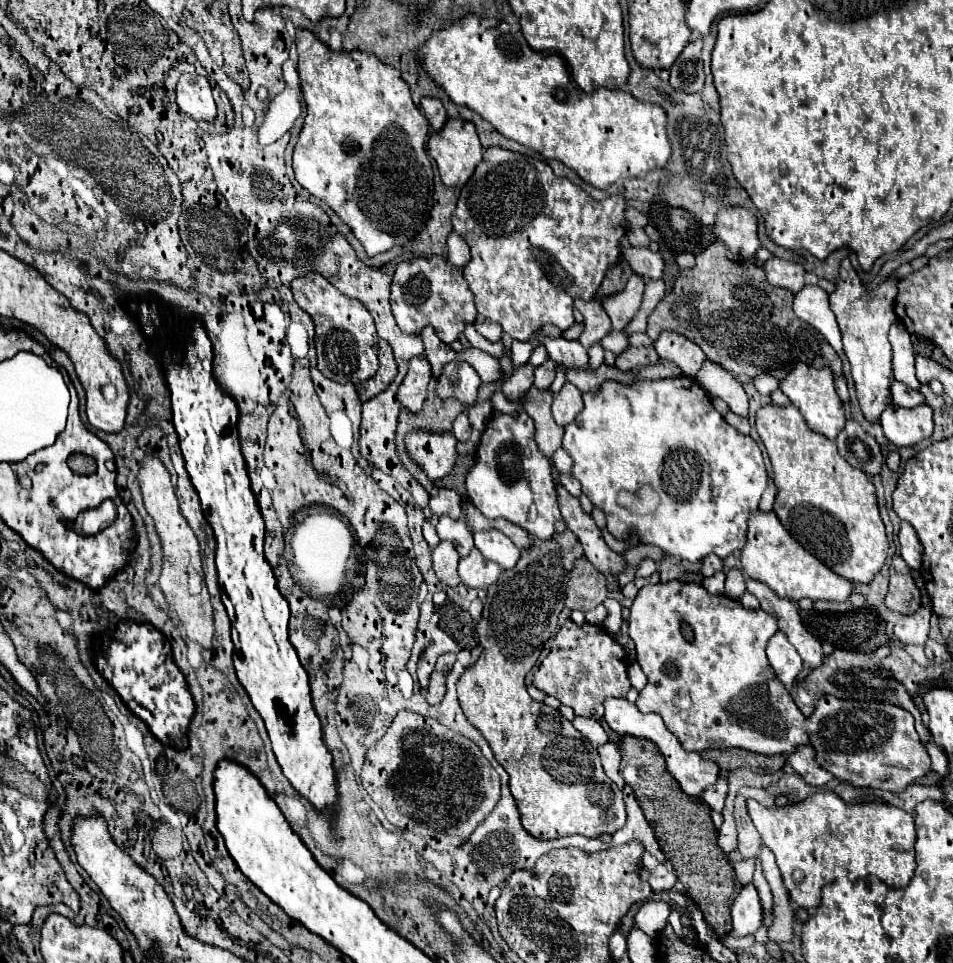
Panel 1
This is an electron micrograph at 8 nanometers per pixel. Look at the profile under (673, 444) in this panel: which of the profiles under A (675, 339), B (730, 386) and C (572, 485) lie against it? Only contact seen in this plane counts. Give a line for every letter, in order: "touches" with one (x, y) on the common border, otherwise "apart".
A: touches (688, 376)
B: touches (702, 388)
C: touches (579, 482)

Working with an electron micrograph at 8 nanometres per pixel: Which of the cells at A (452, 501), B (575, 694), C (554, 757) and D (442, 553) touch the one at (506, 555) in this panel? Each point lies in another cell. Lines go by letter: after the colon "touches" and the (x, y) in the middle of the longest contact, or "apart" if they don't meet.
A: apart
B: apart
C: touches (514, 566)
D: apart

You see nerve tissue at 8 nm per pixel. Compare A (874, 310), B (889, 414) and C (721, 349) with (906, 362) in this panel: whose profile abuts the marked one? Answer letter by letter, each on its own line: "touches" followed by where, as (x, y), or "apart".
A: touches (891, 346)
B: apart
C: apart

